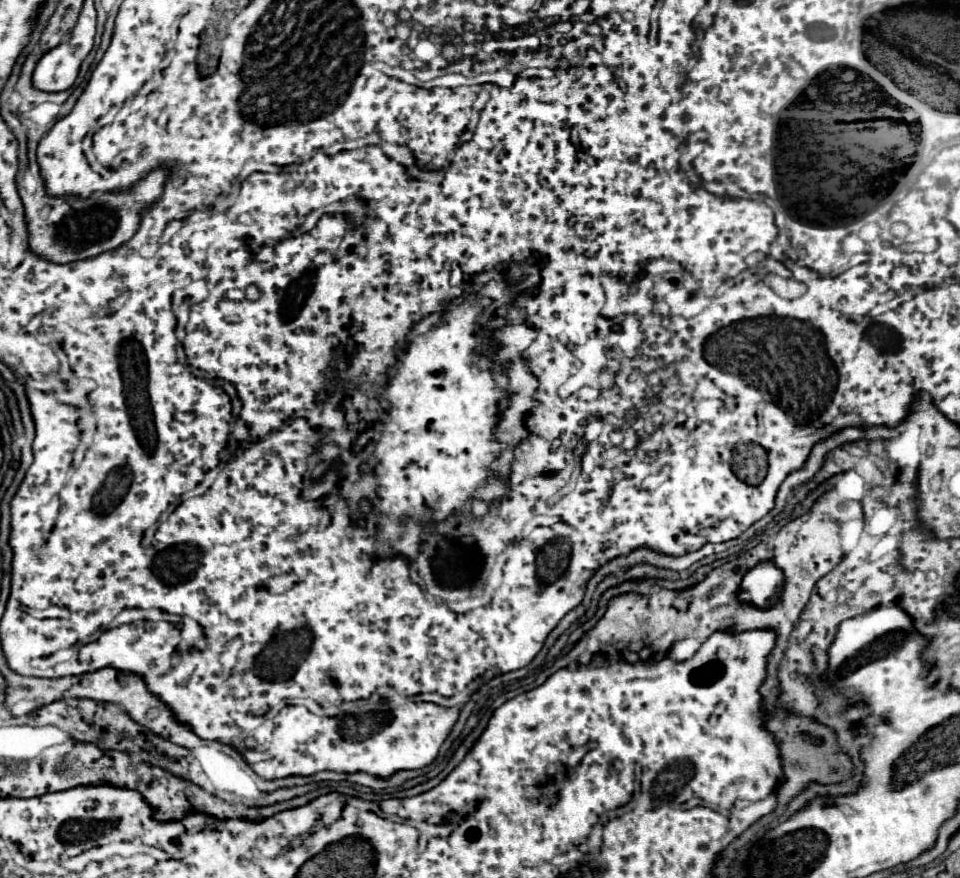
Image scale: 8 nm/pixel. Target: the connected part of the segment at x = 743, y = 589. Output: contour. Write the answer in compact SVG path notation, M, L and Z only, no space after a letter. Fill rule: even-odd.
M763 560L745 572L741 578L735 600L739 604L749 604L755 608L765 608L765 604L779 600L779 590L783 590L785 574L771 560Z

